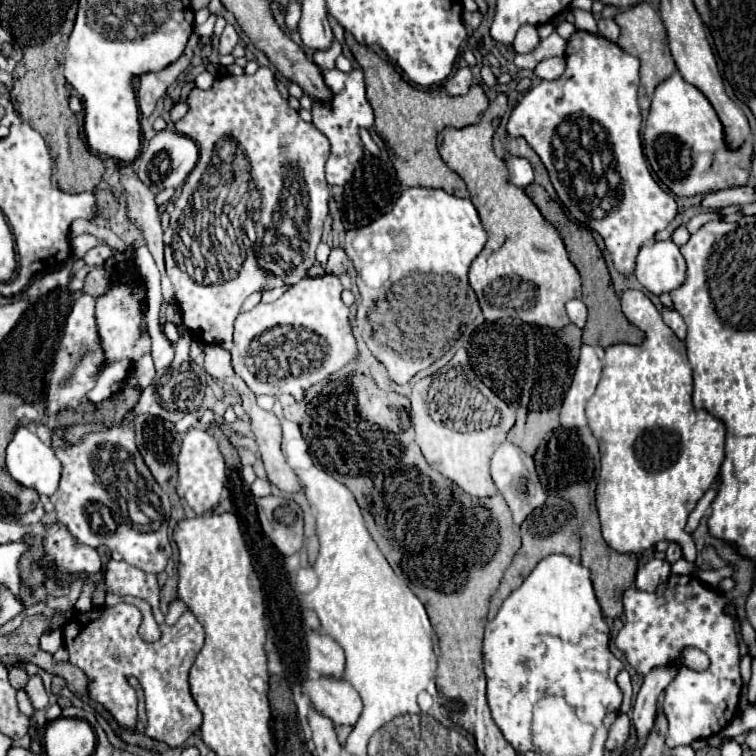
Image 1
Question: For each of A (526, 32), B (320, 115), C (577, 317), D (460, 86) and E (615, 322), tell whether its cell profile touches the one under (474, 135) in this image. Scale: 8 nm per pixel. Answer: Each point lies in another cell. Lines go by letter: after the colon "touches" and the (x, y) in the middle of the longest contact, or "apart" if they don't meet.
A: apart
B: apart
C: touches (565, 307)
D: apart
E: touches (559, 236)

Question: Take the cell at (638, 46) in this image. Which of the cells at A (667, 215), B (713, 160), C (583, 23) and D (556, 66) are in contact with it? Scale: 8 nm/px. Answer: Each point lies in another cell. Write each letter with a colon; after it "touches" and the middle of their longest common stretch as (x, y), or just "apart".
A: touches (639, 72)
B: touches (658, 85)
C: apart
D: apart

